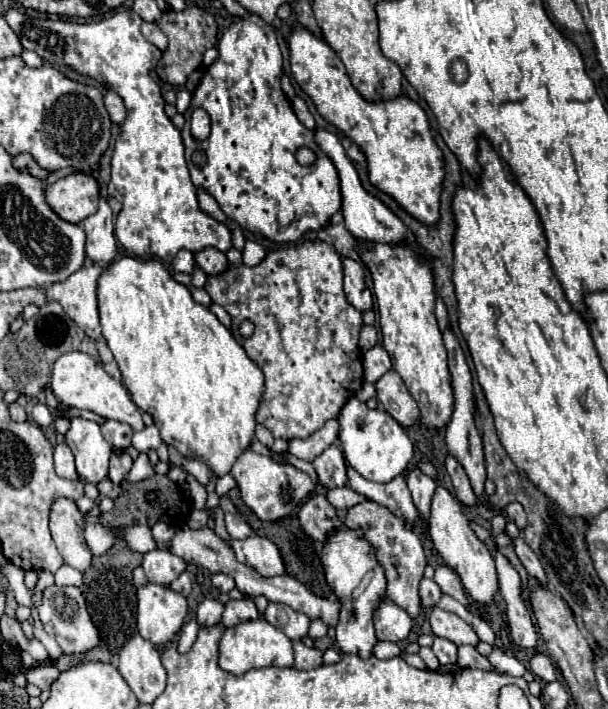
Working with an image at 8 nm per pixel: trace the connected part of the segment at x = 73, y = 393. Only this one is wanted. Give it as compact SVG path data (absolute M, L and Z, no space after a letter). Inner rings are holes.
M68 352L62 354L56 364L54 364L54 372L52 372L52 392L56 394L56 398L66 404L66 406L76 406L80 410L90 410L106 420L118 420L118 422L126 422L130 424L136 432L144 428L142 422L142 412L138 410L138 406L130 400L126 388L122 386L122 382L114 380L98 360L94 360L92 356L84 354L84 352Z

